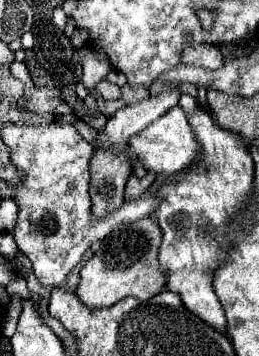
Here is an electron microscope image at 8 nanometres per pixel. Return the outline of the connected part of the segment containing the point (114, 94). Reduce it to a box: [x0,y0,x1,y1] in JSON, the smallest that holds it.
[97,80,121,100]

